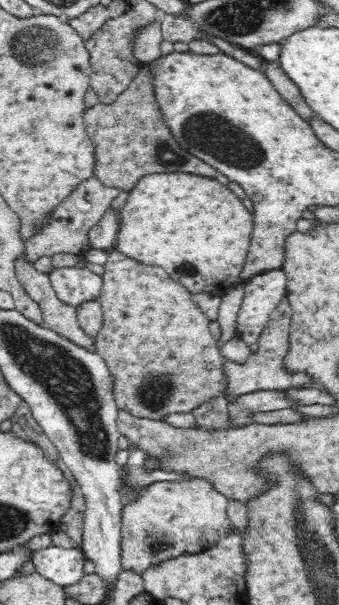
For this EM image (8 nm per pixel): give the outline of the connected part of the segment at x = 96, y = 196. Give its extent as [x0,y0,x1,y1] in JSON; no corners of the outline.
[25,176,121,264]

